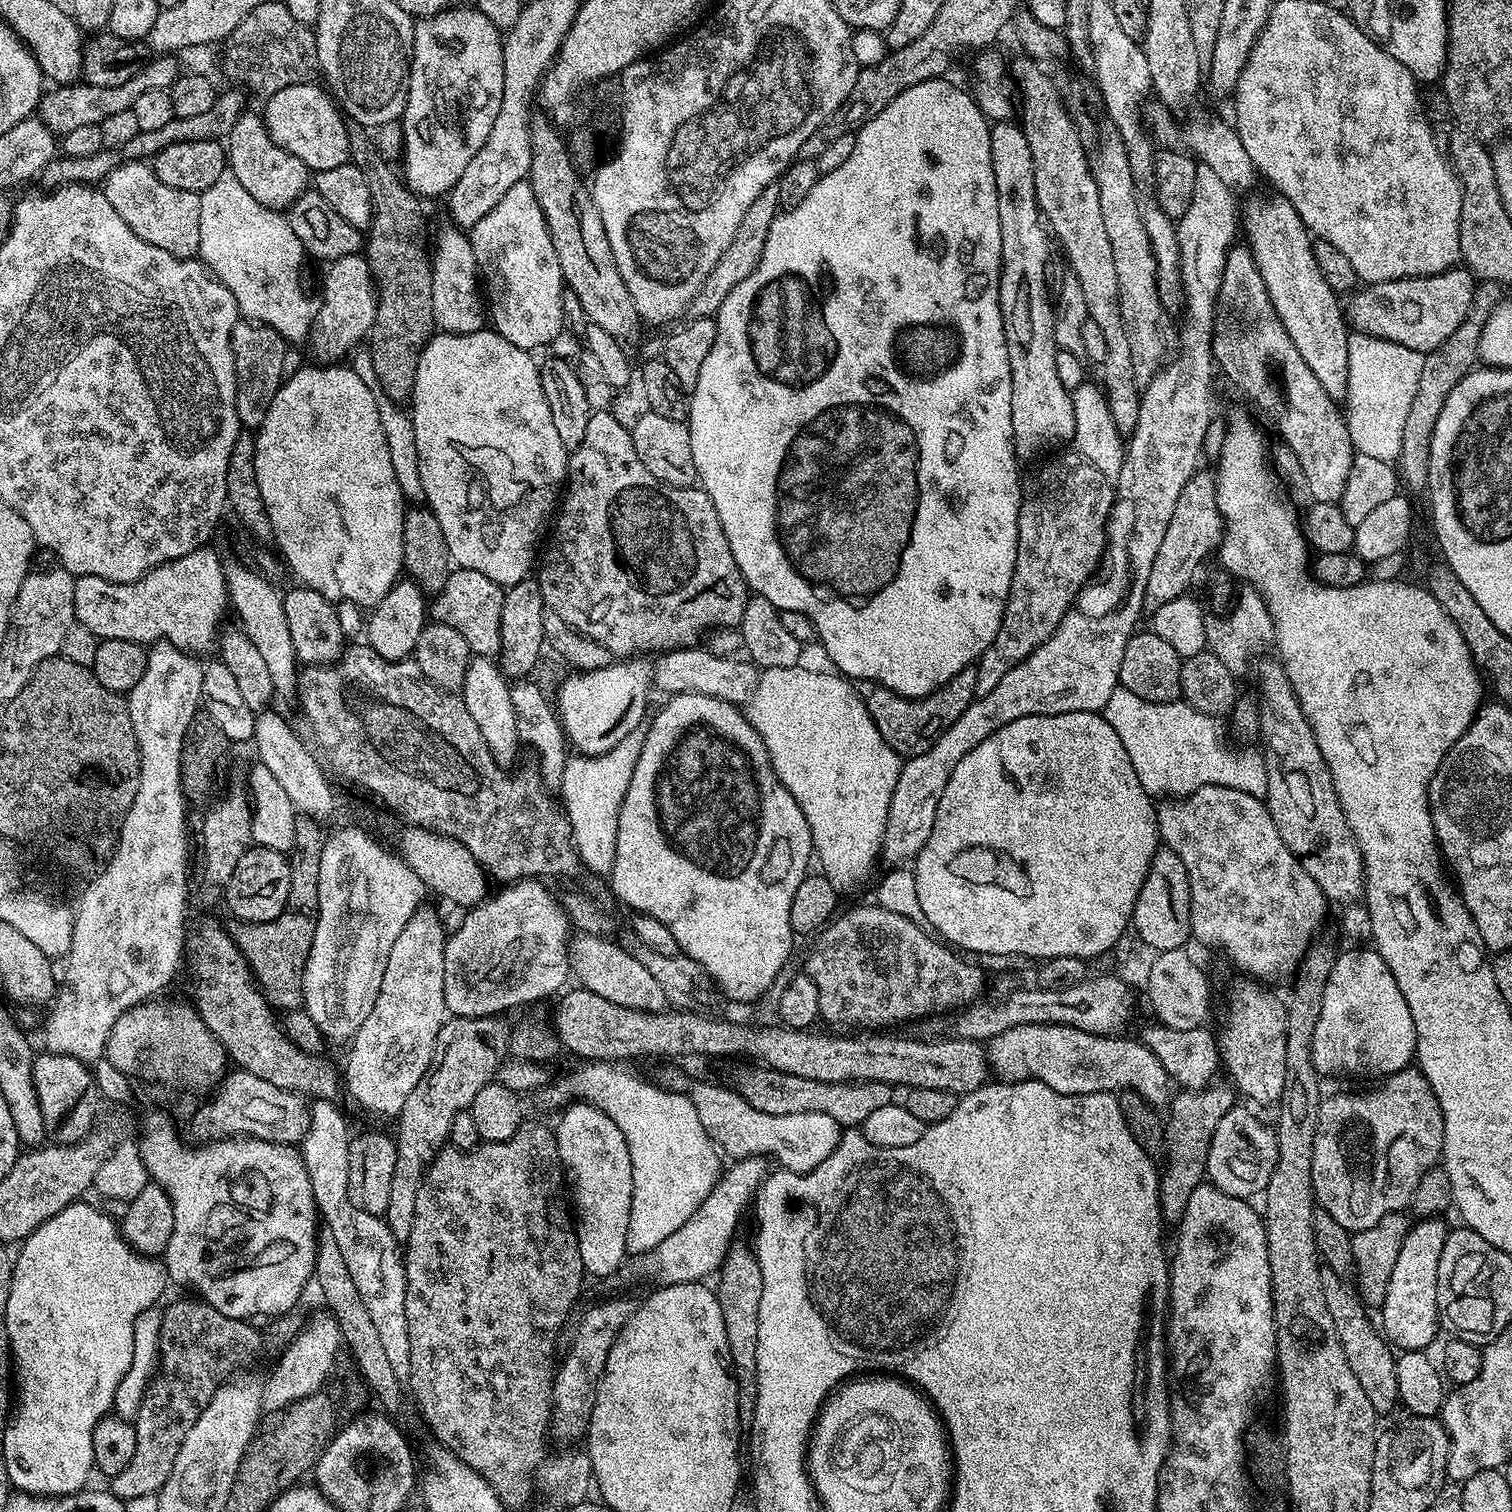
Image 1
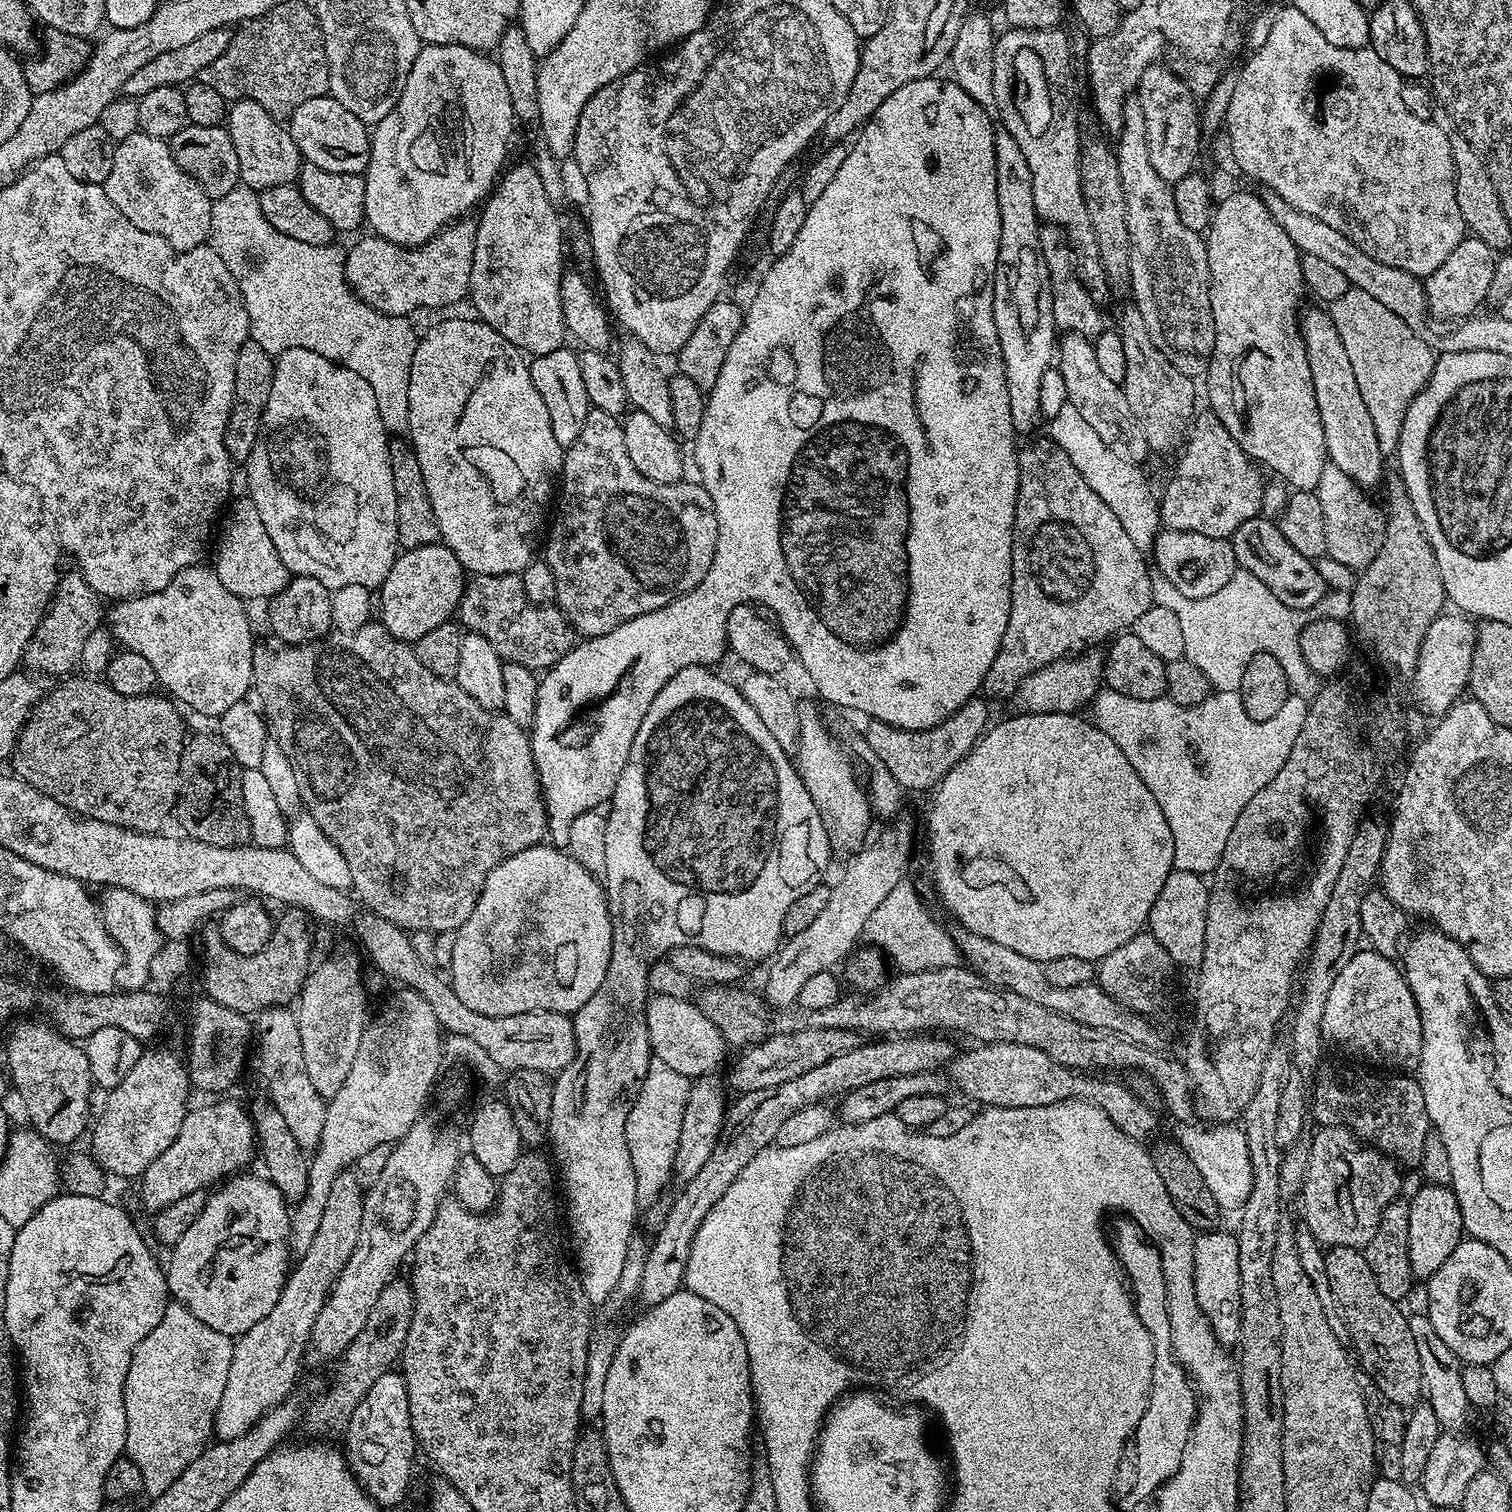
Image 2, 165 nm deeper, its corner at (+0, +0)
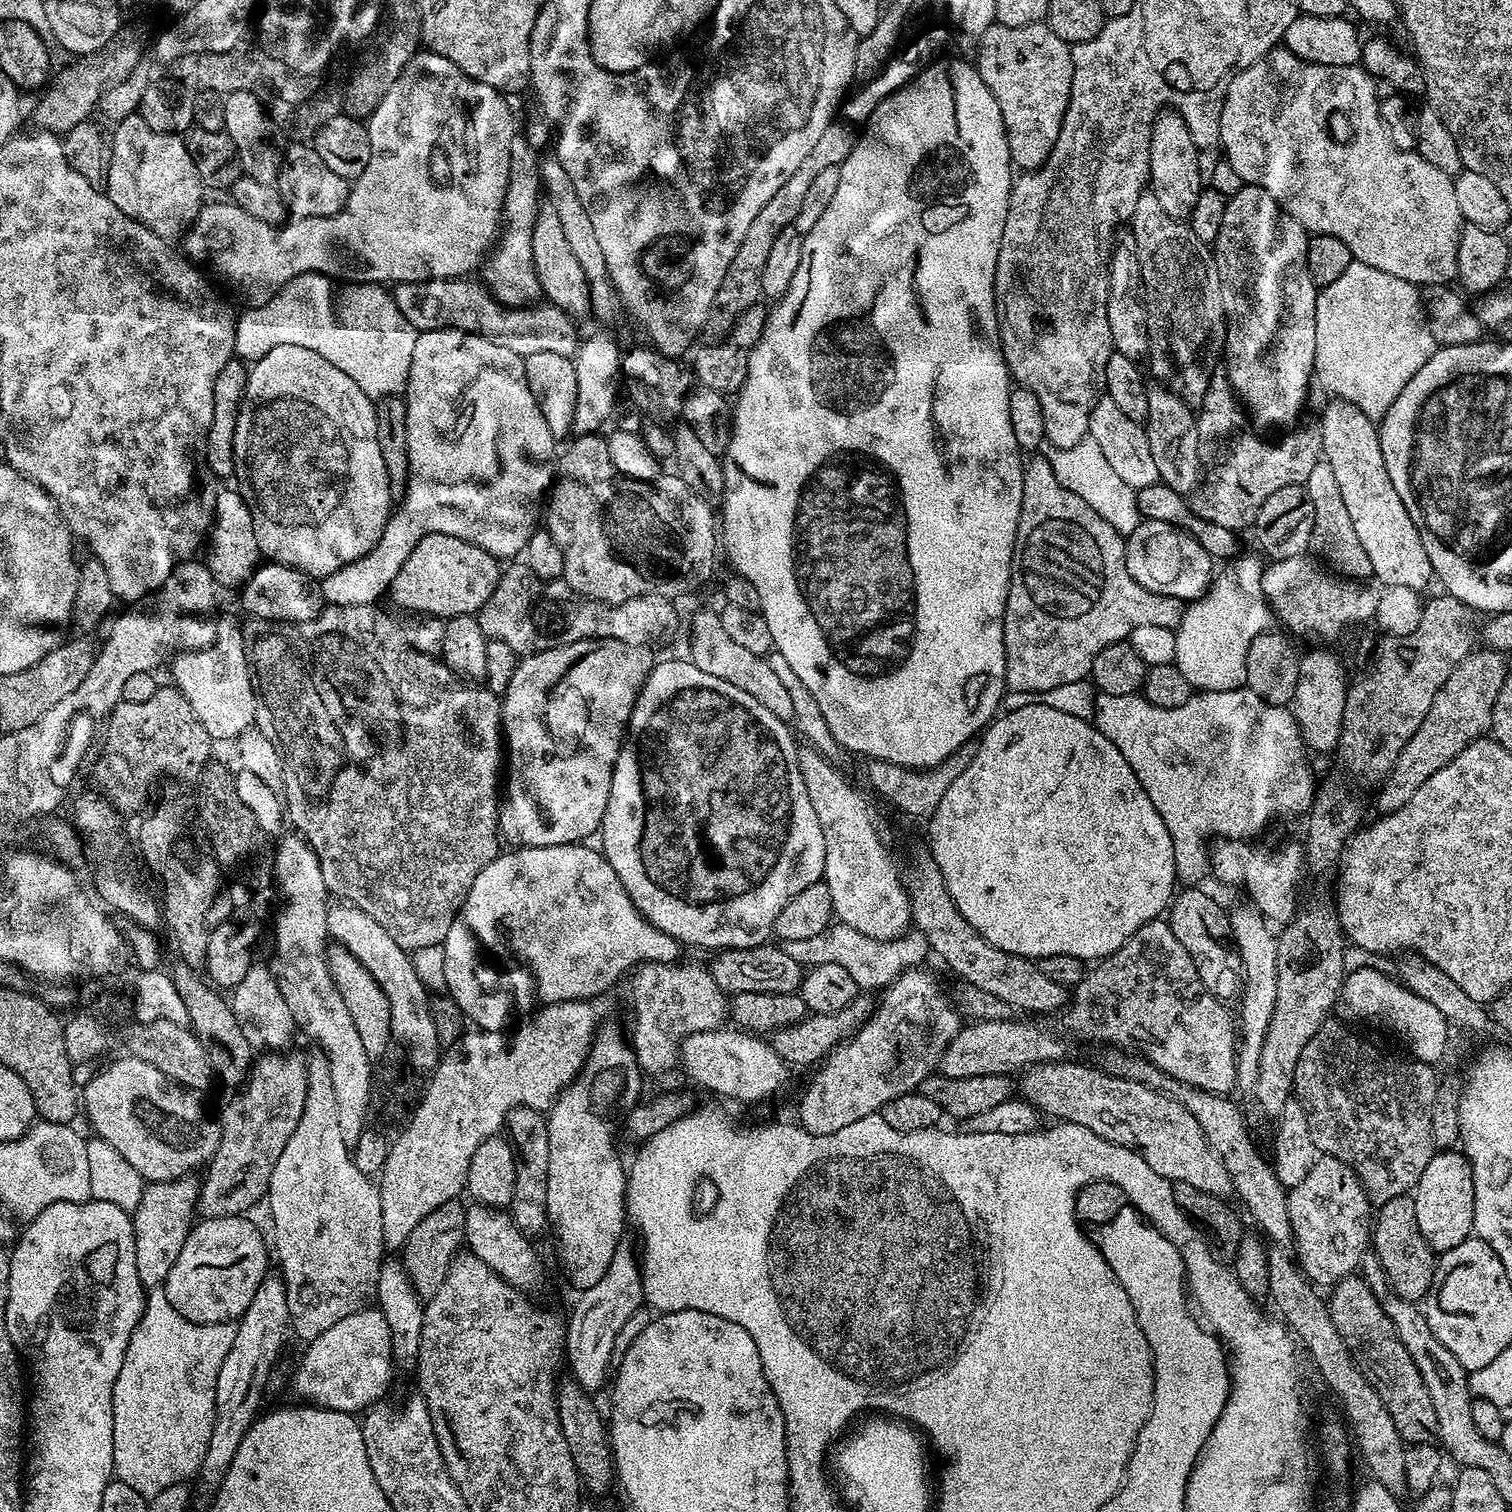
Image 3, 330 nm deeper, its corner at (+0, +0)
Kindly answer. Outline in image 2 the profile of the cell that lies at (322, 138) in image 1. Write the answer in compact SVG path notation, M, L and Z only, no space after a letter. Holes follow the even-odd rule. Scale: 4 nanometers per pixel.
M332 95L302 102L302 106L287 117L286 127L307 163L322 166L322 170L334 170L338 174L363 173L367 169L368 160L372 157L369 125L350 114L350 110L346 110L346 106L338 103Z

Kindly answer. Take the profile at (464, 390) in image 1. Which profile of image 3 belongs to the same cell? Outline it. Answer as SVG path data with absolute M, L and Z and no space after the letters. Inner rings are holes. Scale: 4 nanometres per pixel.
M443 328L442 330L421 332L416 337L414 354L410 358L406 399L408 401L406 406L406 442L410 454L408 485L398 507L388 517L386 526L382 530L382 538L378 538L378 546L374 546L374 550L370 550L368 556L358 558L346 566L342 566L342 570L334 570L334 574L320 580L320 589L324 595L325 605L366 606L367 604L376 604L379 601L379 596L383 592L385 595L389 591L389 582L394 578L394 574L398 574L398 570L402 570L402 562L406 562L406 558L410 558L412 547L430 534L450 534L454 538L462 538L466 542L486 550L494 557L505 558L504 556L519 557L523 553L524 547L530 542L532 535L538 530L536 519L539 516L541 519L542 501L554 483L554 461L558 456L558 441L546 427L546 418L542 418L542 410L538 410L538 402L534 402L534 394L530 394L530 386L526 382L524 357L514 354L514 350L506 350L506 346L497 346L495 342L490 342L490 338L482 338L478 334L470 334L462 330Z

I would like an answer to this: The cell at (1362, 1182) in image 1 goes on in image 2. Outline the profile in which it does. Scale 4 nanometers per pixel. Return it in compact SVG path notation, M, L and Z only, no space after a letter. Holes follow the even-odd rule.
M1326 1124L1315 1129L1316 1137L1308 1144L1308 1165L1302 1185L1304 1192L1303 1227L1314 1234L1322 1246L1354 1247L1363 1249L1364 1245L1374 1238L1382 1210L1391 1200L1397 1199L1400 1193L1400 1172L1395 1160L1375 1148L1357 1140L1356 1135L1339 1124Z

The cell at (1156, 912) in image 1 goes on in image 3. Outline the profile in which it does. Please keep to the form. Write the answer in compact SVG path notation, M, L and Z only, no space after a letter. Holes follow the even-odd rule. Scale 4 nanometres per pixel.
M1188 886L1183 891L1173 899L1166 912L1168 924L1174 930L1174 938L1178 938L1178 942L1182 942L1182 946L1186 946L1194 958L1202 986L1206 986L1206 990L1210 990L1217 1001L1235 1001L1242 991L1244 966L1240 963L1240 954L1232 938L1228 912L1210 893L1203 892L1200 886Z

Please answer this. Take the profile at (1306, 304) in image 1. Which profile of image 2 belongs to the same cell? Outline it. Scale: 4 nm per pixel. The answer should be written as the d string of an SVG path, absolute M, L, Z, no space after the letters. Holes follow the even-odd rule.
M1305 307L1299 313L1298 323L1306 346L1306 362L1310 362L1310 378L1314 378L1314 398L1318 398L1318 414L1322 414L1328 458L1334 466L1346 470L1361 488L1372 490L1376 483L1379 485L1385 479L1386 454L1378 446L1378 434L1374 434L1370 410L1366 410L1366 402L1362 402L1362 390L1358 390L1358 378L1354 378L1354 366L1350 366L1346 346L1342 346L1342 338L1331 315L1323 307L1312 307L1316 308Z

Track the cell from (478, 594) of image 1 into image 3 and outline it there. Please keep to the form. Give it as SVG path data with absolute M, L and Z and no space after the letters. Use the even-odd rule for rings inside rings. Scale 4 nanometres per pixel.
M516 563L513 568L505 567L501 571L498 586L494 586L494 594L486 598L486 602L479 612L475 613L475 617L489 640L508 643L510 650L514 650L521 657L561 648L579 640L617 640L627 644L656 646L659 640L668 640L676 632L676 608L672 605L675 603L667 596L639 596L630 602L603 604L578 595L563 578L543 580L529 570L527 564Z

